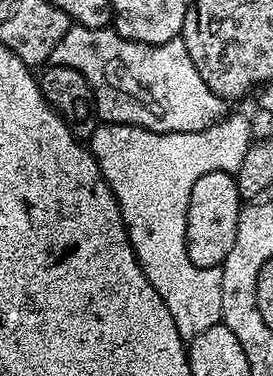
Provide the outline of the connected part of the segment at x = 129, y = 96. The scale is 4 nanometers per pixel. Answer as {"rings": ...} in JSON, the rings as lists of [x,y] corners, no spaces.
{"rings":[[[72,24],[69,25],[66,36],[58,40],[54,52],[50,52],[48,62],[54,66],[69,66],[86,76],[96,98],[96,113],[101,121],[108,124],[126,123],[128,126],[158,132],[202,131],[226,114],[225,99],[214,93],[206,80],[202,80],[202,76],[198,76],[198,68],[194,68],[194,60],[190,60],[190,52],[186,52],[183,37],[171,38],[160,46],[148,46],[144,42],[124,38],[112,28],[95,30]]]}

